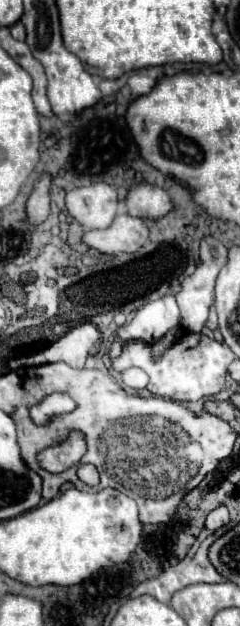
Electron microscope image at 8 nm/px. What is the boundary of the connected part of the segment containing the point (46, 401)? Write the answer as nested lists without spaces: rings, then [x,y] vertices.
[[[51,393],[43,397],[39,403],[29,407],[29,417],[35,425],[47,425],[61,413],[71,413],[77,409],[77,403],[71,399],[69,393]]]

